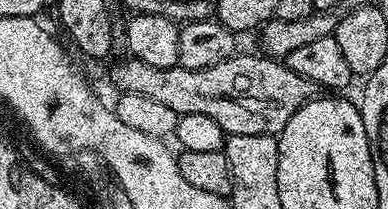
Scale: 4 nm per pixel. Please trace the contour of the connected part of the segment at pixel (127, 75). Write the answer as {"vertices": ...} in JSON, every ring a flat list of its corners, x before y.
{"vertices":[[235,54,204,70,161,68,125,58,111,66,110,80,119,93,144,94,144,98,153,98,155,102,176,110,179,116,204,114,215,120,226,136,264,134,277,137,284,126,288,126,288,118,309,100,315,99,316,86,308,78,300,78,300,74,281,59,257,55]]}

